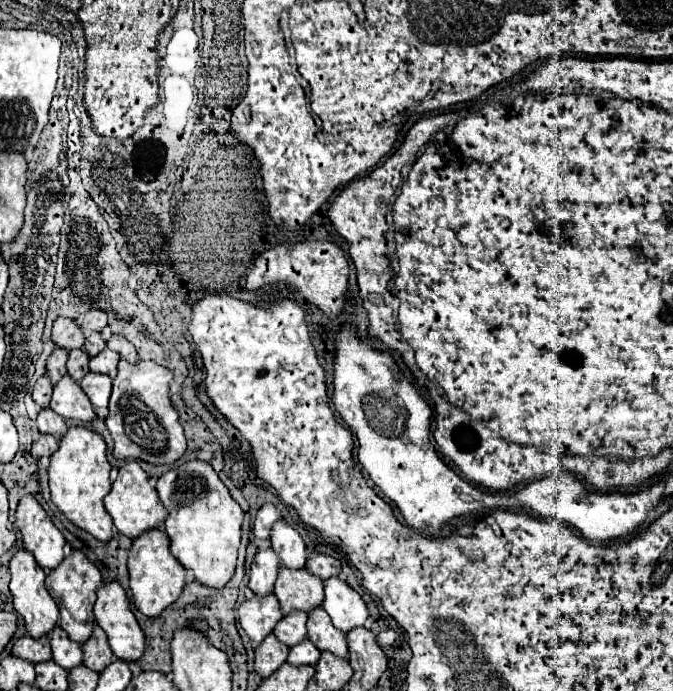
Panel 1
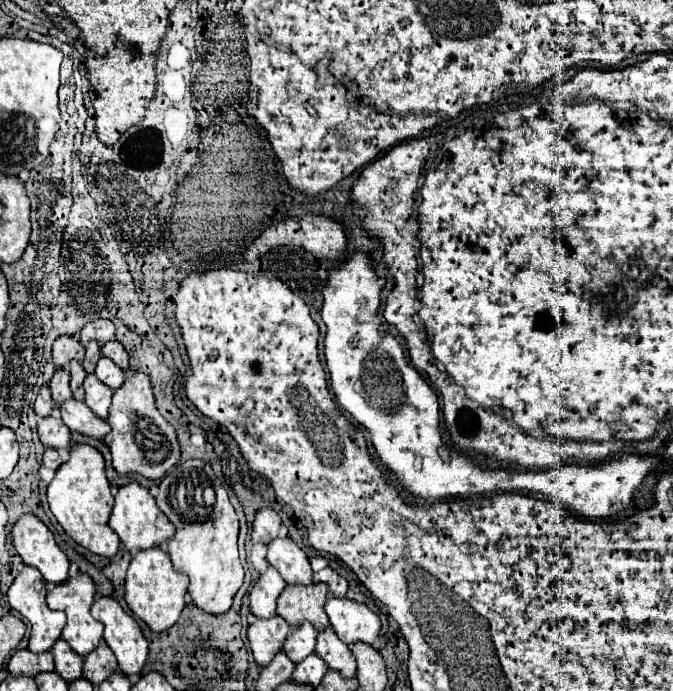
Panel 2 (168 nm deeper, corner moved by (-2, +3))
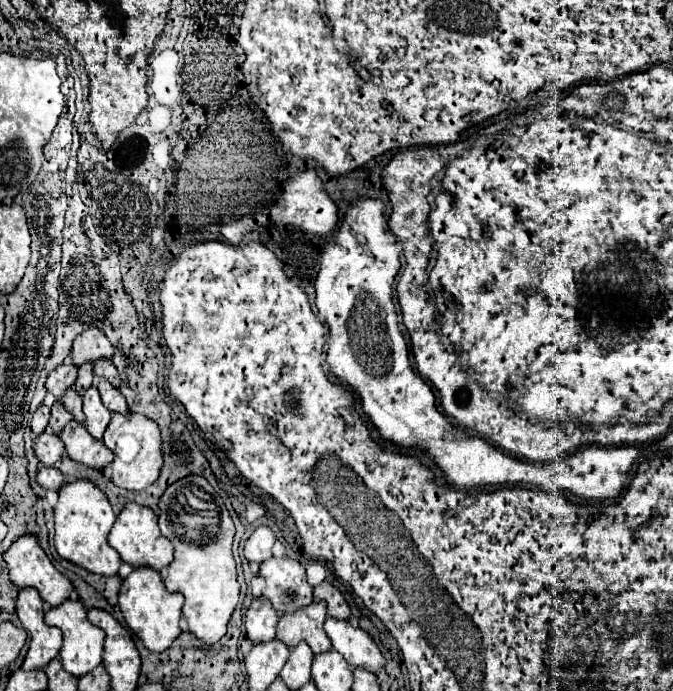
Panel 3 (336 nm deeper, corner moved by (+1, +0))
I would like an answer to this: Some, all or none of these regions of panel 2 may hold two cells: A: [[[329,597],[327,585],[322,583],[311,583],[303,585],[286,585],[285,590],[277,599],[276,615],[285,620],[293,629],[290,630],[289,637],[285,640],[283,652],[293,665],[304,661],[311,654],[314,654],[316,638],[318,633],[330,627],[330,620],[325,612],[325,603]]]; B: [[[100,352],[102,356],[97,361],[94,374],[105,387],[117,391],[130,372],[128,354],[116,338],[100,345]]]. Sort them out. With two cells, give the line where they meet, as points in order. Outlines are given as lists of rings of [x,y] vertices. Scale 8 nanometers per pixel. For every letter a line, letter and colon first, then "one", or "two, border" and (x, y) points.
A: two, border (293, 628), (296, 628), (301, 623), (309, 622), (318, 632)
B: two, border (102, 356), (105, 355), (127, 374)

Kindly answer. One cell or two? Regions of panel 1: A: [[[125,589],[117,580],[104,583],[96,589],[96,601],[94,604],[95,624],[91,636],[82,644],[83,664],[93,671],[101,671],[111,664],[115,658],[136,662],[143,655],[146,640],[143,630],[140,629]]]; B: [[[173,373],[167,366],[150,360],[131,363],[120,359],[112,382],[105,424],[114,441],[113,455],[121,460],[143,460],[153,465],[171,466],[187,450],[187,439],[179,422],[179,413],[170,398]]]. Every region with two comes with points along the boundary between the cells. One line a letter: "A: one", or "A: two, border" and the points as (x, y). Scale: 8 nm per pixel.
A: two, border (95, 624), (106, 635), (107, 644), (115, 657)
B: one

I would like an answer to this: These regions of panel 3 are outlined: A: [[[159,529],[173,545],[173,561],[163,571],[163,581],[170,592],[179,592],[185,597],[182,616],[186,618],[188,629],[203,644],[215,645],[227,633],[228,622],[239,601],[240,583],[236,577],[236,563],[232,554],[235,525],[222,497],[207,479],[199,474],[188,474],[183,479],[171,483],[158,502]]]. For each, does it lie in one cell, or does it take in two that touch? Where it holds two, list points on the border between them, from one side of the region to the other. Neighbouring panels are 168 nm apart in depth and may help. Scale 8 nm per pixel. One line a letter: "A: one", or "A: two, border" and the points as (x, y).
A: one

